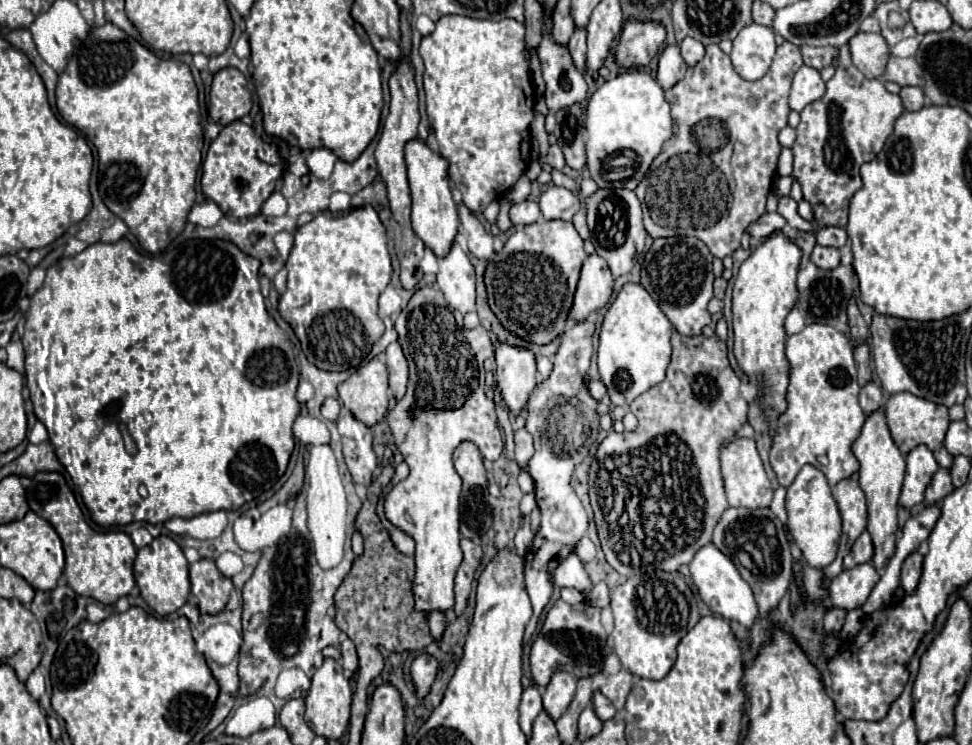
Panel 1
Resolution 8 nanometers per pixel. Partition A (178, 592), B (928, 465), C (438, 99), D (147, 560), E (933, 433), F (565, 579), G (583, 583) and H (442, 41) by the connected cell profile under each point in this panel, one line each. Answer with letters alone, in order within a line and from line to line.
A D
B
C H
E
F G

